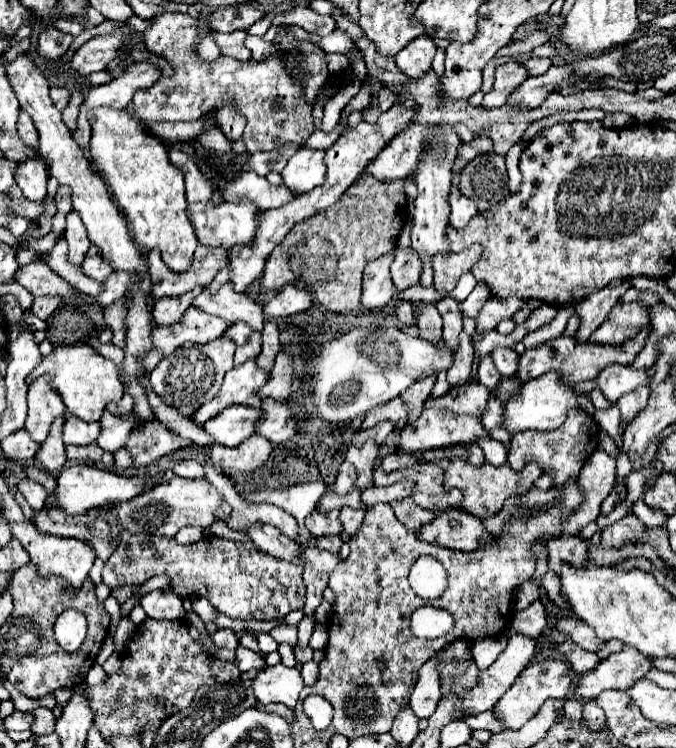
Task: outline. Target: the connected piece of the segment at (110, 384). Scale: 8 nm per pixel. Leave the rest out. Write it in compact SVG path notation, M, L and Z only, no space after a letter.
M74 344L74 346L56 346L42 362L32 370L28 376L28 384L38 378L40 374L52 374L54 388L62 394L62 400L70 414L78 416L84 422L98 422L104 406L108 402L118 402L124 396L124 386L118 376L118 366L104 358L88 344Z

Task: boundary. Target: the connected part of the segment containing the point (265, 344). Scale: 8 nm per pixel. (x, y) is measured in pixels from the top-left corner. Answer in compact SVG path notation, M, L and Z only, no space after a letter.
M264 322L264 330L262 330L262 352L256 358L256 364L262 370L270 370L272 362L276 358L276 354L280 352L280 342L278 342L278 326L274 322Z

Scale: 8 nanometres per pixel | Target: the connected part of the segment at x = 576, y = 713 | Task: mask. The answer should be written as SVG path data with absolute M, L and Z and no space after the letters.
M568 698L564 704L564 714L566 714L566 720L578 722L582 718L582 702Z

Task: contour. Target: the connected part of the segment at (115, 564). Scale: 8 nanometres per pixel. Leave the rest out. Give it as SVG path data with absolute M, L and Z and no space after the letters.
M126 530L120 532L120 548L108 558L102 570L102 580L106 586L140 586L148 578L166 574L170 578L170 590L176 592L180 598L206 598L212 606L216 606L222 614L236 620L276 620L284 618L292 610L300 610L304 606L306 586L302 582L302 570L298 564L272 558L260 552L252 542L230 542L216 536L204 538L196 544L178 544L174 538L154 536L154 534L130 534Z

